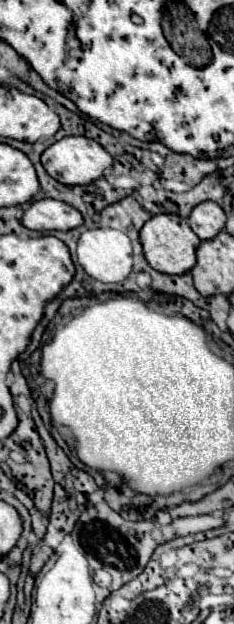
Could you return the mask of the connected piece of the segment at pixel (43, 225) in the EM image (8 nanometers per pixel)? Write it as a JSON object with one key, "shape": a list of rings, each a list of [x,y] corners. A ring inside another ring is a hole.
{"shape":[[[40,199],[24,211],[20,223],[32,231],[68,231],[82,225],[82,215],[58,199]]]}

